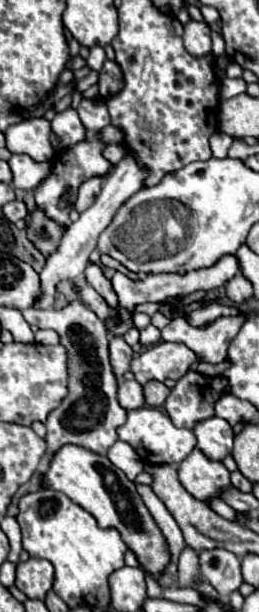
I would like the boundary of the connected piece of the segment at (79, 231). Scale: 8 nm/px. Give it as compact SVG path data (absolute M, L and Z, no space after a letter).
M127 152L127 156L109 172L109 176L105 178L105 184L101 186L101 192L99 192L95 204L93 204L89 210L81 212L81 216L79 216L77 222L73 222L73 224L67 226L67 232L65 232L65 236L61 238L59 250L57 250L53 256L47 258L47 266L45 266L43 272L39 274L39 278L41 278L41 294L39 294L37 300L33 302L33 308L41 308L41 310L51 308L51 306L53 306L53 300L55 300L55 284L57 284L59 280L63 280L63 278L73 280L73 278L77 278L77 276L83 276L83 270L85 270L85 266L87 266L87 262L89 262L89 254L97 248L97 238L99 238L99 234L109 226L109 222L111 222L113 214L117 212L117 208L119 208L127 198L131 198L137 190L143 188L147 174L149 174L149 170L147 170L145 166L141 166L141 164L135 160L135 156L133 156L131 152Z

